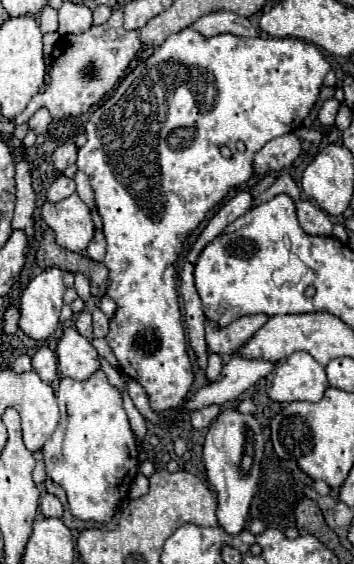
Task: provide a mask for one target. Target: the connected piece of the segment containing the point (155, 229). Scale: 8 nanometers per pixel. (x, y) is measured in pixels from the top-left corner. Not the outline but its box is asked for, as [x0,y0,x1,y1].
[78,26,330,412]

